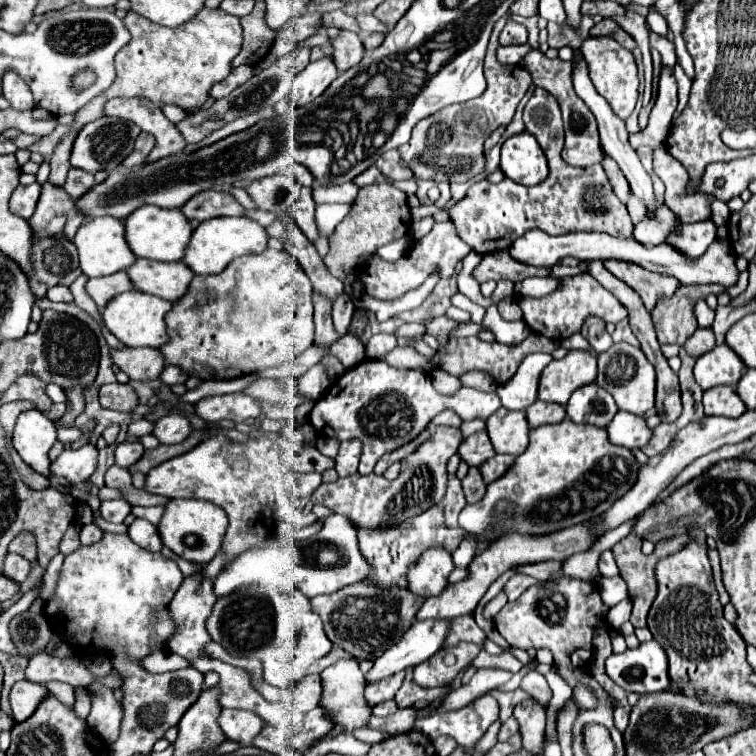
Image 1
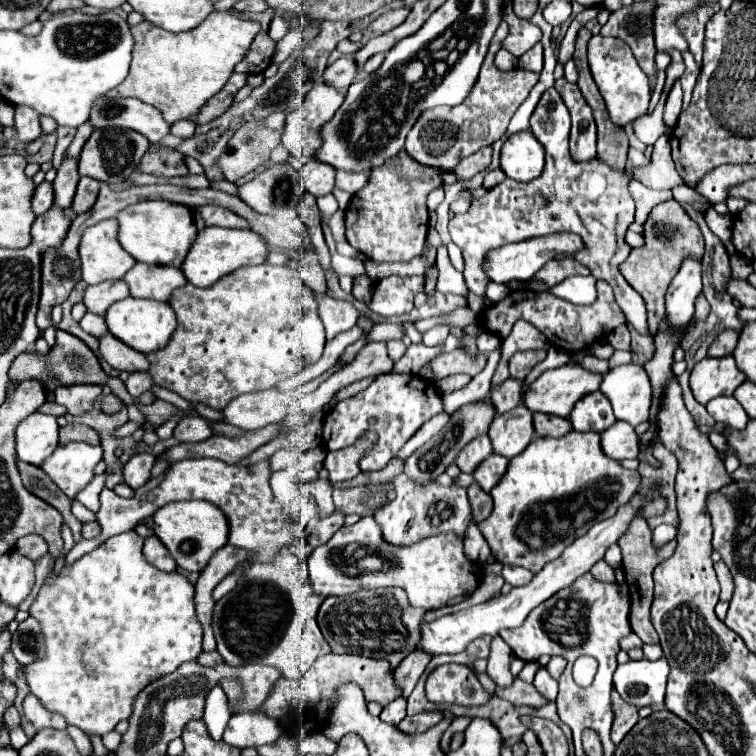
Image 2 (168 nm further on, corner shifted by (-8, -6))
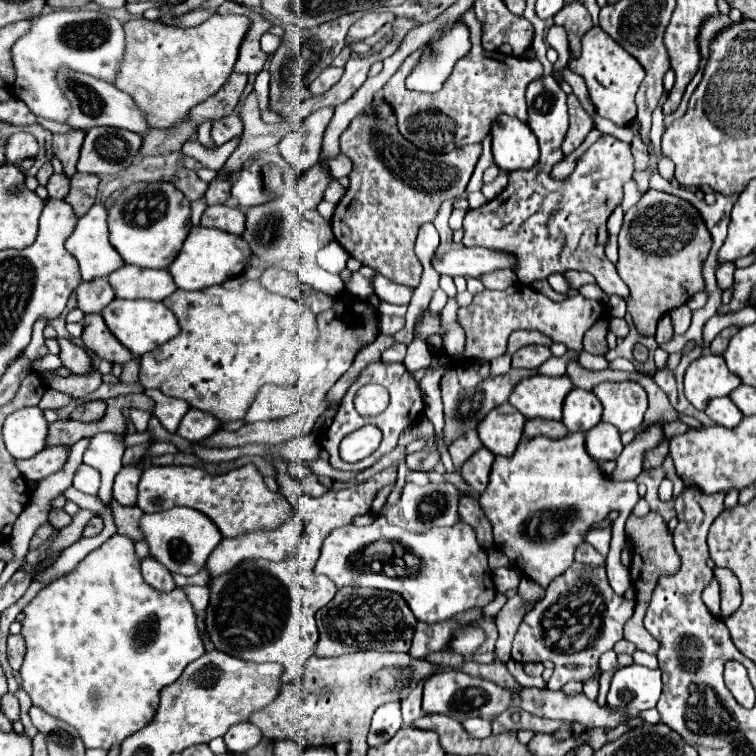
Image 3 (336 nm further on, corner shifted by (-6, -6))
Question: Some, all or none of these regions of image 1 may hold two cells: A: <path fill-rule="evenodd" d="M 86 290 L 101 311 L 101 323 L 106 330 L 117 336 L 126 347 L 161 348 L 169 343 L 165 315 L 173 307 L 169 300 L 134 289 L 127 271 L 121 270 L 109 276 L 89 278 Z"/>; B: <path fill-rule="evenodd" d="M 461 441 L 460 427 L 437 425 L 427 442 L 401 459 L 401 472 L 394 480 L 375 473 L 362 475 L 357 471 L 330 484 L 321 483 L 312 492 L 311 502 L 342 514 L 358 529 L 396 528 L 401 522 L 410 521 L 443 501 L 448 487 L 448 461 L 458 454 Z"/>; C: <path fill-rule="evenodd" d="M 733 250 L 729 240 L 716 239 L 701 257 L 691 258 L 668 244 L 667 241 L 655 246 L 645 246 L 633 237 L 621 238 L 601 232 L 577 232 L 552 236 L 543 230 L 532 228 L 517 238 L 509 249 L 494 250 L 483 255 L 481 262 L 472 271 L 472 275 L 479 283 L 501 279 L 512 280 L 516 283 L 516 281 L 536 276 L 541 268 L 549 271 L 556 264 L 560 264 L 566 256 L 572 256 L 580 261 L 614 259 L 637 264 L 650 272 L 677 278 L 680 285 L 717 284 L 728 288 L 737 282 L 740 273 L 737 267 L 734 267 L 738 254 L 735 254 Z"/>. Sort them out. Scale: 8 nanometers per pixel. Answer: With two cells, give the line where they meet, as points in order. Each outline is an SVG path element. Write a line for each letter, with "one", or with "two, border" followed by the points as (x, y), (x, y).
A: two, border (133, 289), (113, 297), (101, 312)
B: one
C: two, border (508, 249), (507, 251), (518, 261), (533, 265), (537, 271)

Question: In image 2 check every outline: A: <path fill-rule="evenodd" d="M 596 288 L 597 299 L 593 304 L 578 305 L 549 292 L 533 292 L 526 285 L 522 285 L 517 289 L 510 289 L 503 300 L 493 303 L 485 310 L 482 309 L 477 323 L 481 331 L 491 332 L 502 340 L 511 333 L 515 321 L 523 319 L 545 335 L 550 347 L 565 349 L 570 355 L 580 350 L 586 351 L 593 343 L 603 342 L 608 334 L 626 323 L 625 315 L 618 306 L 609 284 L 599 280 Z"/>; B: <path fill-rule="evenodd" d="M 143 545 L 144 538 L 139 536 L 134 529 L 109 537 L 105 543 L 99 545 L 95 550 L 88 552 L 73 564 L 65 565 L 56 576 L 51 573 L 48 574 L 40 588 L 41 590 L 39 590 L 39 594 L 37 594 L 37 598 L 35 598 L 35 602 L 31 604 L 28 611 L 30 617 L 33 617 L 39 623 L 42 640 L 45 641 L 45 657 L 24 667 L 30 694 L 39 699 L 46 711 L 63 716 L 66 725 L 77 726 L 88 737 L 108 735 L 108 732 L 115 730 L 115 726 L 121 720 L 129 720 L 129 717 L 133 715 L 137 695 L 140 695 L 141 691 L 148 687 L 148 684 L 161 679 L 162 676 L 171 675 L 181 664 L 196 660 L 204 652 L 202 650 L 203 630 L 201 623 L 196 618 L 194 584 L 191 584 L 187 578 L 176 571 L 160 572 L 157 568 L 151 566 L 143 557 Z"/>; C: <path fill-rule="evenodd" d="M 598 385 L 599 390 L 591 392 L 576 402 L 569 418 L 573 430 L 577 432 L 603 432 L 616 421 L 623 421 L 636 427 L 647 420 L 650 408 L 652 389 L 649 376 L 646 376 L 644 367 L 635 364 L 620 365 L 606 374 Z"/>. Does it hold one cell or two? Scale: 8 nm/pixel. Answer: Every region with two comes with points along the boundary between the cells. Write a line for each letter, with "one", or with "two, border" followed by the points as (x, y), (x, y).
A: one
B: one
C: two, border (599, 389), (612, 408), (612, 414), (616, 420)

